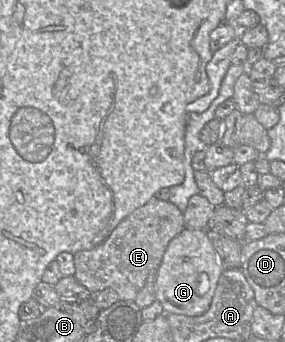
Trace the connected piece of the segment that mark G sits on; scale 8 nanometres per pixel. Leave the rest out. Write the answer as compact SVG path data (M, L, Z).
M185 228L170 241L163 255L156 273L156 300L162 304L166 314L200 316L209 309L223 271L208 231Z

